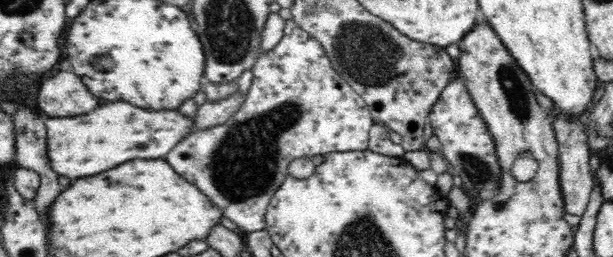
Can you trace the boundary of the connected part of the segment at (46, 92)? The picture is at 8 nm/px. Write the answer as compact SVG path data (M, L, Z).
M56 72L51 78L42 80L36 90L34 104L46 117L52 116L78 116L88 114L98 106L98 100L86 90L82 80L72 72Z

